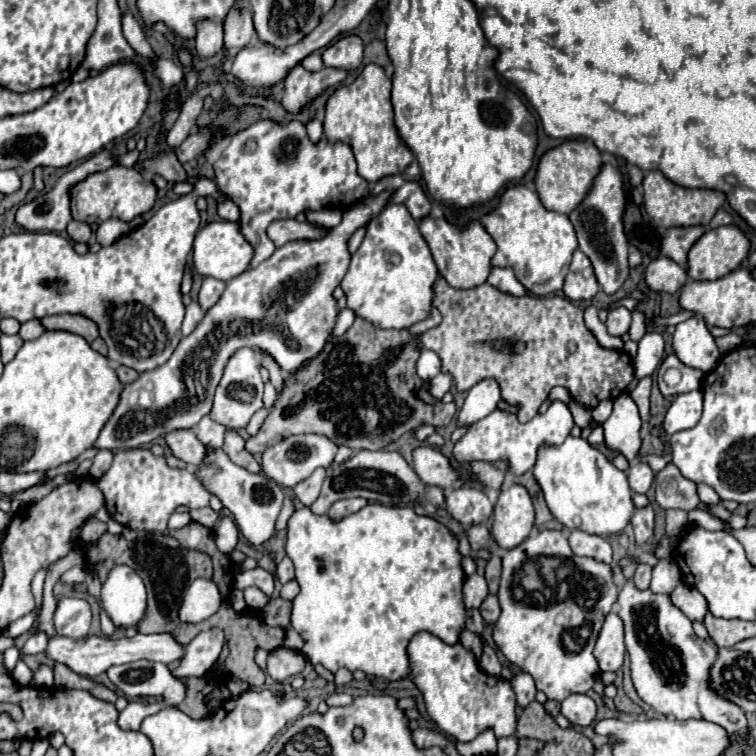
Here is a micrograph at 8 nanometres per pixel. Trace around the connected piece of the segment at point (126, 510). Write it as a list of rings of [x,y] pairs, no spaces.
[[[148,448],[116,452],[110,470],[98,480],[98,486],[106,496],[106,508],[110,516],[132,530],[164,532],[168,516],[176,506],[186,504],[192,510],[204,508],[210,502],[210,492],[190,470],[170,468],[162,456],[154,456]]]

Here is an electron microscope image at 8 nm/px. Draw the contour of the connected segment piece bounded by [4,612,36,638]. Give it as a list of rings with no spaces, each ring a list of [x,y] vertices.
[[[30,612],[28,616],[22,616],[20,620],[12,622],[12,624],[10,624],[10,626],[4,630],[4,634],[12,636],[12,638],[18,638],[20,634],[24,634],[24,632],[28,632],[28,630],[32,628],[34,620],[36,620],[36,612]]]

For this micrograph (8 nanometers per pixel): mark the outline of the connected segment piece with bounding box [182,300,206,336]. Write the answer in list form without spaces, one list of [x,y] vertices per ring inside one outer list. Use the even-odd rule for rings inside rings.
[[[192,300],[186,306],[186,318],[184,318],[184,324],[182,324],[182,334],[188,336],[198,326],[198,322],[204,318],[204,314],[206,312],[200,308],[200,302],[198,300]]]

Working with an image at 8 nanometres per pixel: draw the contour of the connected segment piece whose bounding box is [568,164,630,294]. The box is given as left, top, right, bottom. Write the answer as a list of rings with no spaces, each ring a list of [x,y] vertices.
[[[602,164],[598,176],[592,182],[590,192],[586,198],[574,208],[568,218],[576,230],[580,250],[590,258],[596,278],[606,294],[614,294],[628,278],[628,238],[622,228],[622,214],[624,214],[624,190],[620,172],[612,164]]]

